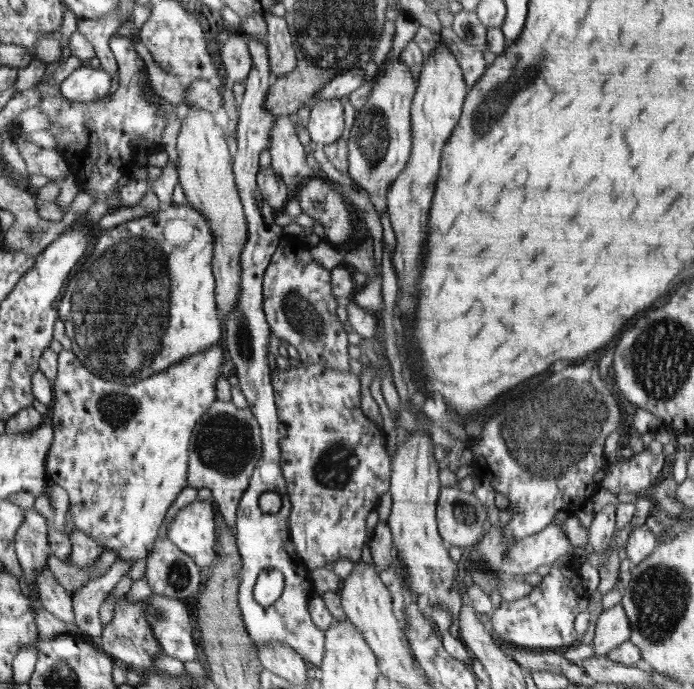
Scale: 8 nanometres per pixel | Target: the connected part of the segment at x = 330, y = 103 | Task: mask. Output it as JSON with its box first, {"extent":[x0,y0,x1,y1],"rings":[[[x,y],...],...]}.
{"extent":[307,99,344,143],"rings":[[[340,99],[316,101],[309,110],[307,129],[312,142],[335,143],[344,132],[344,108]]]}

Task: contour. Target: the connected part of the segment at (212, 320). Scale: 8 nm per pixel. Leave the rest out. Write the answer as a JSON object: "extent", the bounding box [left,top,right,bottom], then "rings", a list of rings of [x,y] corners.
{"extent":[59,204,222,386],"rings":[[[189,204],[160,207],[145,216],[114,226],[112,230],[99,231],[94,246],[86,252],[86,256],[82,258],[78,267],[72,270],[70,279],[67,280],[67,287],[64,289],[62,303],[59,306],[60,318],[65,323],[65,332],[71,340],[71,350],[75,352],[80,364],[86,366],[95,376],[102,377],[106,381],[132,386],[134,382],[150,379],[220,342],[222,320],[218,318],[217,302],[214,302],[215,274],[212,274],[214,242],[215,236],[211,225],[208,224],[207,217],[201,215]]]}

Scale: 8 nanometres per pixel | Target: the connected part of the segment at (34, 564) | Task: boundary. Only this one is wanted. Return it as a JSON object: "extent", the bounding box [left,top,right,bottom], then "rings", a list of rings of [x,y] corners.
{"extent":[15,509,51,589],"rings":[[[32,509],[27,511],[27,517],[15,535],[15,553],[22,567],[23,578],[34,589],[35,580],[48,567],[47,558],[51,551],[47,531],[50,528],[47,519]]]}

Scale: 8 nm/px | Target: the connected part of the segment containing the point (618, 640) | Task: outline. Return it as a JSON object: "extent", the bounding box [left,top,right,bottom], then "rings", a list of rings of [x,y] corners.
{"extent":[591,604,631,656],"rings":[[[620,604],[602,609],[597,618],[594,641],[591,643],[593,654],[606,656],[610,650],[629,641],[631,632],[630,621]]]}

